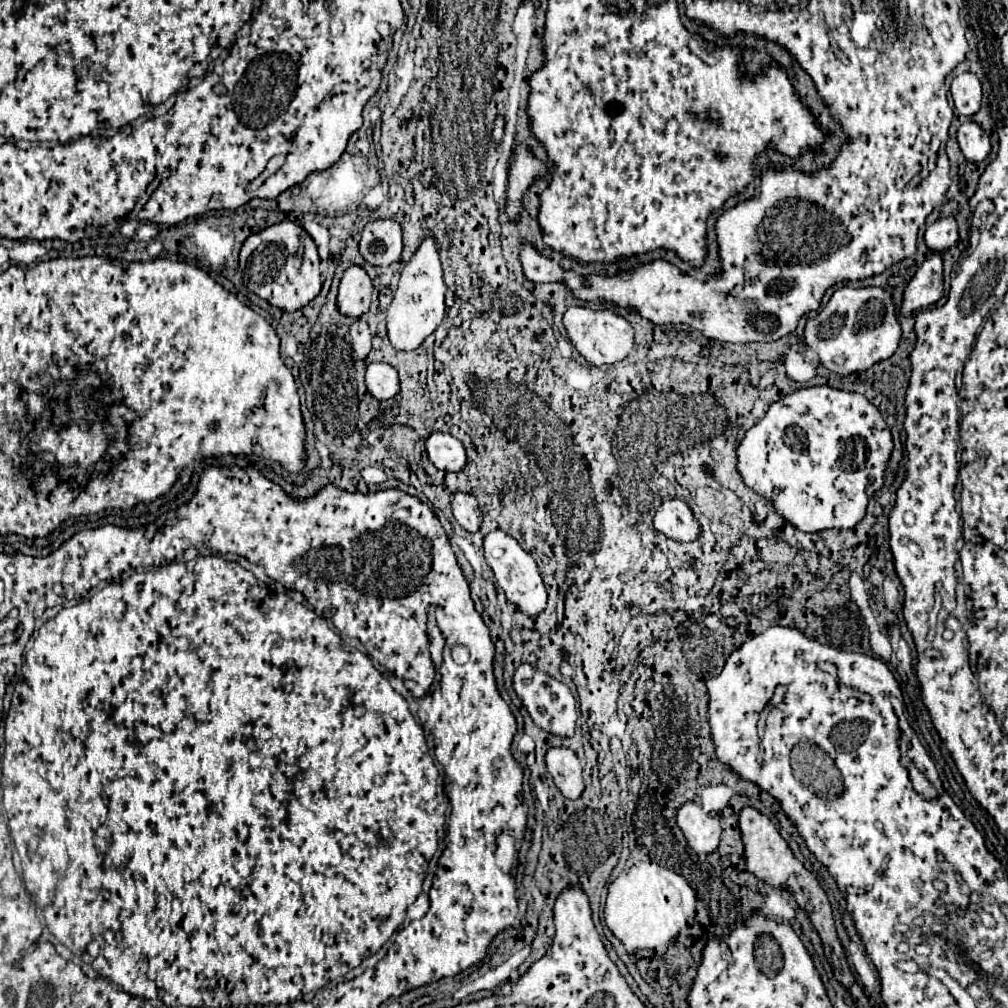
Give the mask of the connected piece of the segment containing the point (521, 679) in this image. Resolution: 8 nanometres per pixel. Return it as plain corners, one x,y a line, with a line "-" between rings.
524,663
514,673
514,691
518,693
518,697
522,699
524,707
528,709
530,717
534,719
534,723
538,727
542,727
544,731
558,735
558,737
572,737
574,735
574,727
576,727
576,719
578,719
576,701
564,683
556,681
550,675
538,673
528,663

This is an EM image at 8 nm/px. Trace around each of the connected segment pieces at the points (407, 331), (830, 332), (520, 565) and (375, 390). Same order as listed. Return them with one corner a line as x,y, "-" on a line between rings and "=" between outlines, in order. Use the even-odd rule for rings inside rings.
428,237
422,241
414,257
406,263
402,277
400,277
400,285
388,307
386,327
388,327
388,339
394,349
412,351
420,347
424,339
436,331
436,327
440,325
446,313
444,293
446,293
446,285
442,281
442,265
440,265
438,249
436,249
434,239
=
840,287
834,291
824,309
806,321
802,341
814,349
820,363
836,375
852,375
870,369
874,363
888,359
898,349
902,337
900,323
896,319
896,305
880,287
=
496,529
484,539
484,553
486,553
488,565
492,567
492,571
496,575
496,585
504,591
504,595
510,603
514,603
528,617
534,617
546,609
546,589
544,589
542,577
538,573
538,567
536,567
532,555
526,553
516,539
512,539
504,531
=
380,361
368,363
368,367
366,367
366,387
368,387
370,395
376,397
378,401
392,399
400,391
398,371
388,363
380,363

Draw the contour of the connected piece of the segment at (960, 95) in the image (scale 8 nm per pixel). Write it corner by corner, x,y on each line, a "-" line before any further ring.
962,73
962,75
954,77
950,93
952,93
956,109
962,115
970,117
970,115
978,113
980,101
982,101
982,87
974,73

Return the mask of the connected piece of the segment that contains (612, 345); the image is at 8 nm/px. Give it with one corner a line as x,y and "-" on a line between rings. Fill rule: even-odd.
568,307
564,311
564,327
568,339
580,351
580,355
592,365
612,365
628,357
634,345
634,329
630,321
612,309
590,309
590,307

